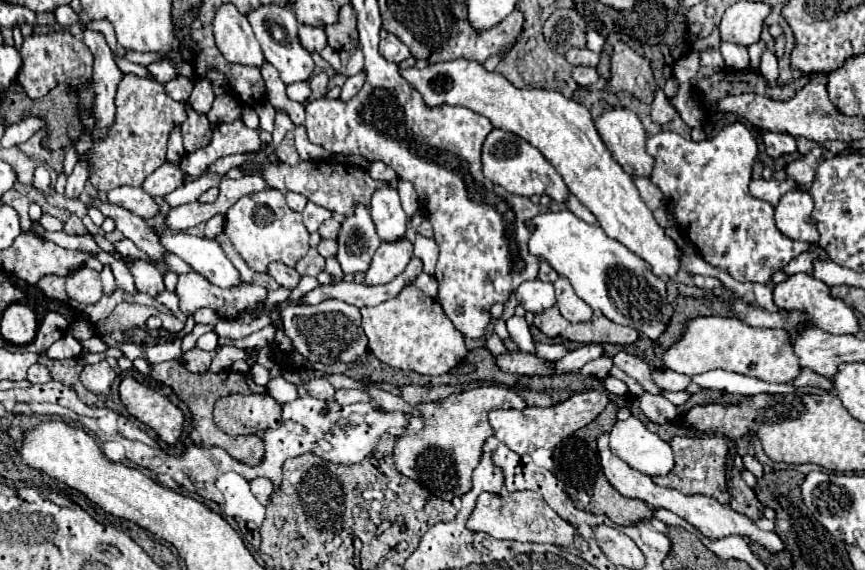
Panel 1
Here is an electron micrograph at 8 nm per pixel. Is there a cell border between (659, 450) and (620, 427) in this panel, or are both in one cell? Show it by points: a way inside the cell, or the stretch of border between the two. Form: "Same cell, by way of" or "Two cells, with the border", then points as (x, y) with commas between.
Same cell, by way of (650, 445)

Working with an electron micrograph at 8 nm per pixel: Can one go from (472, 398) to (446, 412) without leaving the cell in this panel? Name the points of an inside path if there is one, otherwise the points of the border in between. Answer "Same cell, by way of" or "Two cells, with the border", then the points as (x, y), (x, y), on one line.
Same cell, by way of (461, 409)

